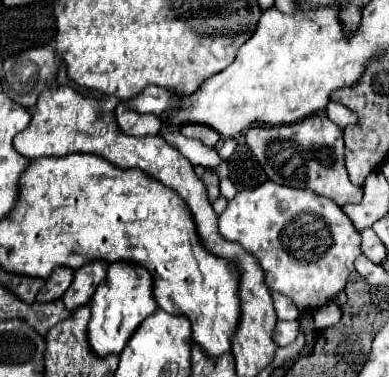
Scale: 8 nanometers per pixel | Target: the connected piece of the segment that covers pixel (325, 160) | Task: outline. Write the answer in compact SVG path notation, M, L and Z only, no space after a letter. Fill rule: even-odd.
M310 114L300 122L282 126L256 124L246 130L246 144L266 170L272 182L290 188L308 188L320 196L334 200L340 206L356 204L362 198L362 188L356 188L346 170L344 142L338 124L326 120L322 114Z

